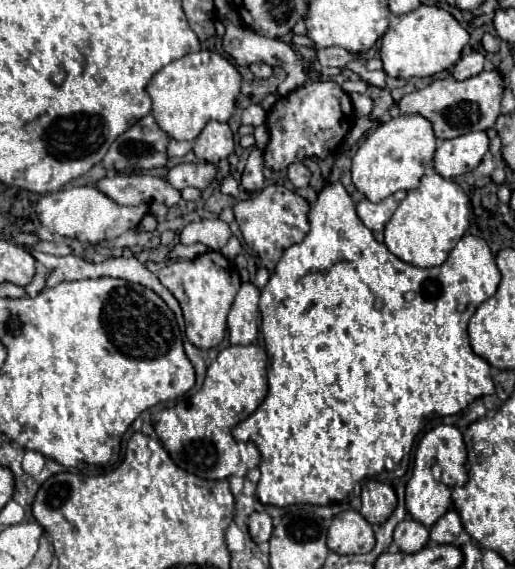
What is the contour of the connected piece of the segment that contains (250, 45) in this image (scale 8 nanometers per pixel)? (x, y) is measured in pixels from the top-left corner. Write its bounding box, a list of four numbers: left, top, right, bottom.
[223,23,307,95]

